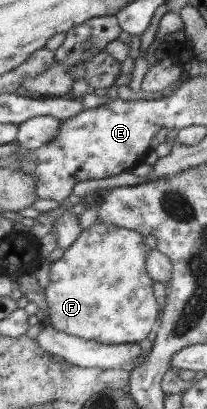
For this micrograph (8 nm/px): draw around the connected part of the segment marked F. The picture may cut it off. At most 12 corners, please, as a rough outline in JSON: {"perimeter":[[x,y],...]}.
{"perimeter":[[94,222],[50,264],[47,324],[137,344],[159,308],[141,233]]}

